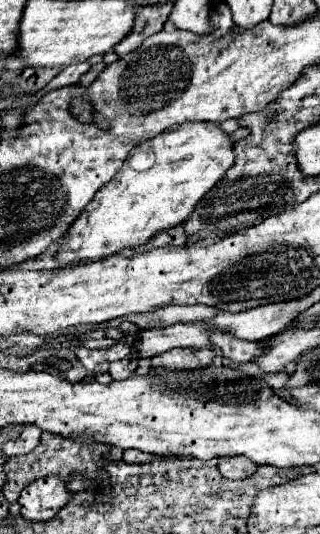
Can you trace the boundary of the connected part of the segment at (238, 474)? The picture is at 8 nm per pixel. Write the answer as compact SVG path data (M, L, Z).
M233 456L231 460L219 460L219 470L229 480L243 480L255 474L257 466L251 460L243 460L243 456Z

